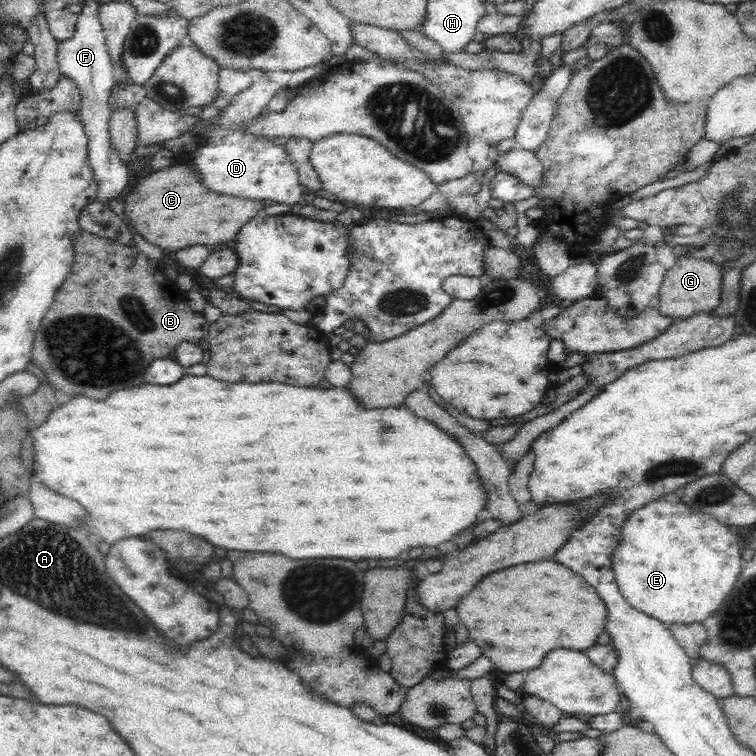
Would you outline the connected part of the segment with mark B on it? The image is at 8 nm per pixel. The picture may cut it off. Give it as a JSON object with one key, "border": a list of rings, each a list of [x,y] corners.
{"border":[[[79,230],[73,234],[71,243],[74,249],[74,258],[69,268],[69,274],[66,276],[62,286],[54,291],[53,301],[50,303],[49,309],[44,313],[41,325],[33,338],[33,348],[31,352],[31,361],[44,372],[47,382],[55,389],[68,394],[71,397],[75,394],[90,396],[90,398],[106,398],[112,390],[120,390],[120,388],[130,388],[130,386],[140,386],[144,384],[144,372],[146,368],[156,359],[166,358],[174,351],[182,342],[198,343],[208,336],[211,322],[206,320],[203,313],[192,311],[185,303],[183,293],[178,290],[160,290],[160,270],[156,264],[148,262],[142,254],[136,252],[135,246],[126,246],[125,243],[114,242],[108,238],[100,238],[94,234],[90,234]]]}

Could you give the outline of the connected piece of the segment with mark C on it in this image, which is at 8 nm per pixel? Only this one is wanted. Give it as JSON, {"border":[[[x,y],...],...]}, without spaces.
{"border":[[[180,165],[151,172],[138,179],[125,194],[122,212],[130,228],[144,240],[162,250],[182,250],[186,247],[206,246],[228,242],[246,221],[257,217],[269,203],[232,196],[206,194],[188,168]]]}

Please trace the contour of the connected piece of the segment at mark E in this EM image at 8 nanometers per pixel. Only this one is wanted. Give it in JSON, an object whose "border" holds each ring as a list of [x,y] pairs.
{"border":[[[658,499],[634,510],[626,518],[626,524],[622,524],[618,544],[612,556],[615,580],[622,596],[634,610],[667,626],[701,624],[720,608],[742,573],[743,550],[738,535],[712,515],[682,503],[673,506]]]}

